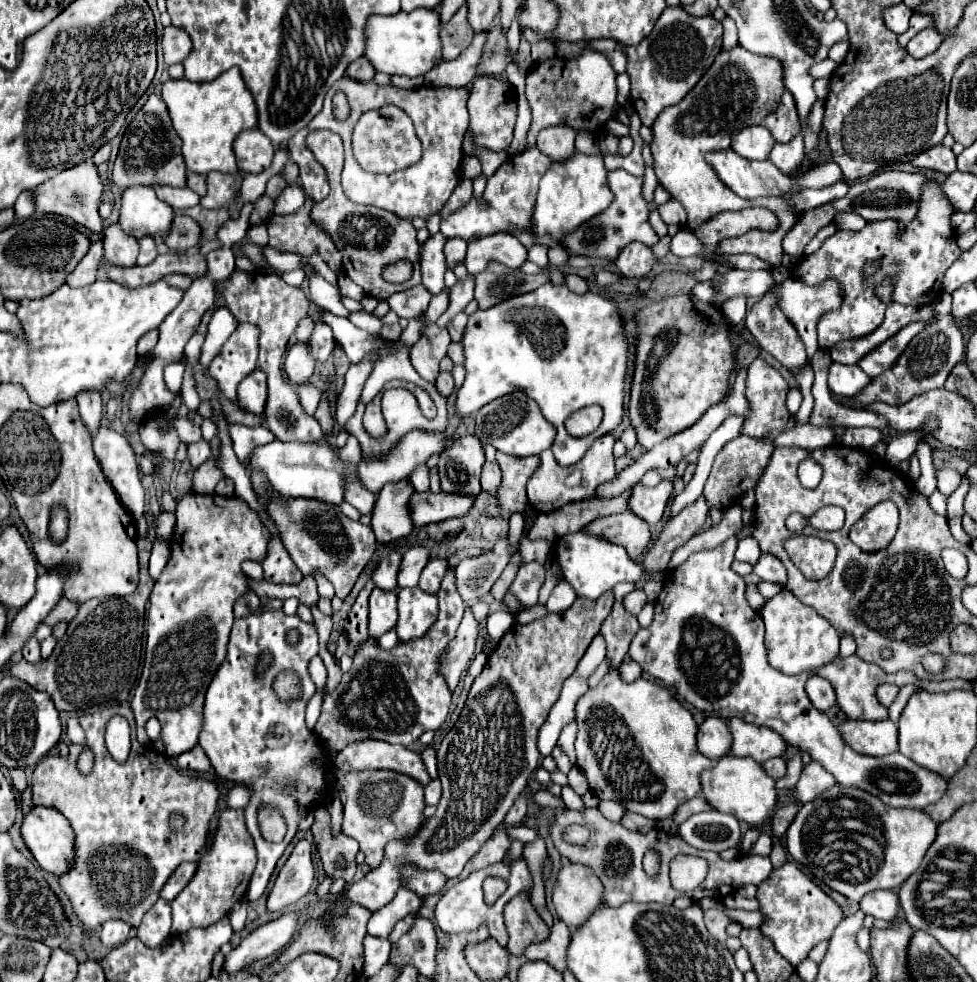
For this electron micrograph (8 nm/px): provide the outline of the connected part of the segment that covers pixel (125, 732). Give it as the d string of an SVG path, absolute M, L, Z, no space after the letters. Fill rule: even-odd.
M117 715L107 723L107 747L115 761L125 761L131 749L131 729L125 717Z

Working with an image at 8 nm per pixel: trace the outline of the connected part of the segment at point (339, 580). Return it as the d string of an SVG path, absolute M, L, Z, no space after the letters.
M313 499L269 501L267 511L279 529L279 537L297 567L309 567L309 573L319 569L331 583L335 595L344 600L353 589L359 573L369 563L375 549L369 549L369 529L341 513L337 505L327 505Z

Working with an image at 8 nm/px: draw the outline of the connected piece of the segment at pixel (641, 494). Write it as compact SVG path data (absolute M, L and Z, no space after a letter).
M661 481L657 487L651 487L651 489L637 483L631 489L629 499L627 499L629 511L633 511L637 517L645 519L649 525L655 525L665 511L671 491L673 491L671 481Z

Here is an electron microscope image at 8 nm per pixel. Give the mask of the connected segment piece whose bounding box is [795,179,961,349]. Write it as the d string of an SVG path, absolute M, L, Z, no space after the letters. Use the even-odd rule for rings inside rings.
M929 179L921 189L917 217L907 225L907 231L903 231L901 235L897 235L897 221L869 221L861 231L837 231L835 235L823 241L819 251L799 261L799 275L795 275L797 279L807 285L819 285L827 277L833 277L841 283L845 293L843 307L825 313L817 323L821 349L829 349L843 339L869 335L881 325L883 315L887 311L887 303L883 303L875 295L875 287L885 279L893 281L891 301L895 303L929 305L939 297L945 271L961 257L961 249L957 247L955 239L957 233L951 225L951 215L953 207L947 201L947 195L943 193L941 185L935 179ZM871 259L881 261L881 271L877 271L875 277L863 281L861 267L865 261Z

